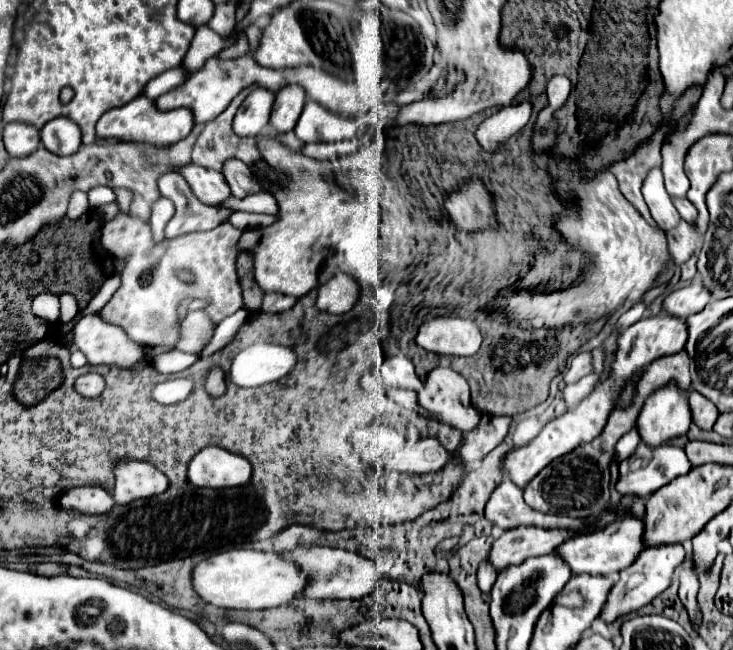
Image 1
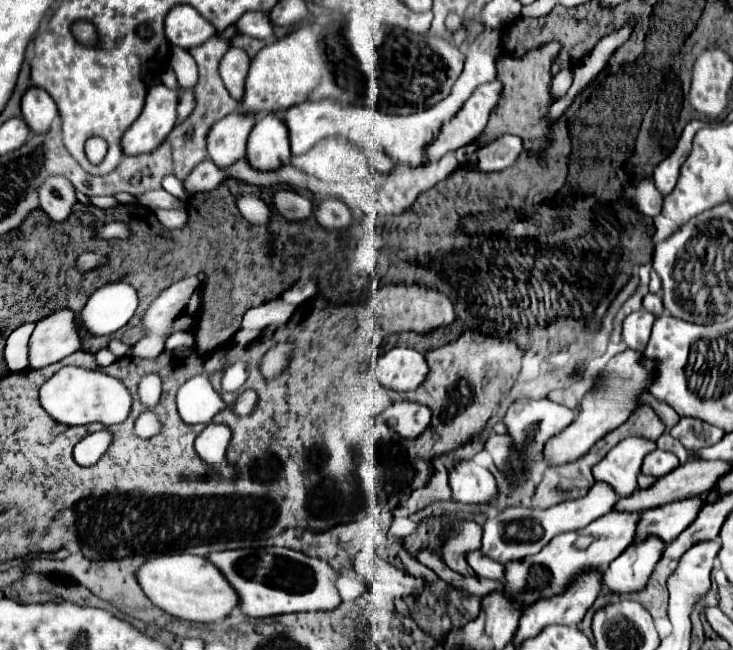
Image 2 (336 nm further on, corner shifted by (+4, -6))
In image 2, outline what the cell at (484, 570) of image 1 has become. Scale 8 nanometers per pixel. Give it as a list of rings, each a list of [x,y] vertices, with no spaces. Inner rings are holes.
[[[597,482],[597,484],[591,486],[587,496],[571,500],[571,502],[563,502],[559,506],[551,506],[551,508],[545,508],[545,510],[541,510],[541,508],[523,508],[523,506],[505,508],[495,518],[485,522],[481,552],[491,556],[493,560],[497,560],[501,564],[507,564],[507,562],[519,560],[519,558],[527,558],[531,554],[537,554],[557,534],[571,532],[571,530],[581,530],[587,524],[591,524],[595,518],[605,516],[607,512],[613,510],[615,502],[617,502],[617,496],[611,490],[611,486],[607,486],[603,482]]]

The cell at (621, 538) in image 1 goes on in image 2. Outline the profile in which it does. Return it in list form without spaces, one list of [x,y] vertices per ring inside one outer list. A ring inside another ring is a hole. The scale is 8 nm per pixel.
[[[691,496],[641,512],[641,522],[633,544],[643,542],[651,534],[657,534],[665,544],[673,542],[697,518],[703,504],[705,502],[701,496]]]

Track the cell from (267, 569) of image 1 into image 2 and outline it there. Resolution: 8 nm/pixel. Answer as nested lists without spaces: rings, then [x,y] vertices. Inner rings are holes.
[[[163,554],[149,558],[137,570],[137,582],[145,596],[161,610],[175,618],[191,622],[211,622],[225,618],[237,604],[239,598],[223,574],[203,556],[191,554]]]

